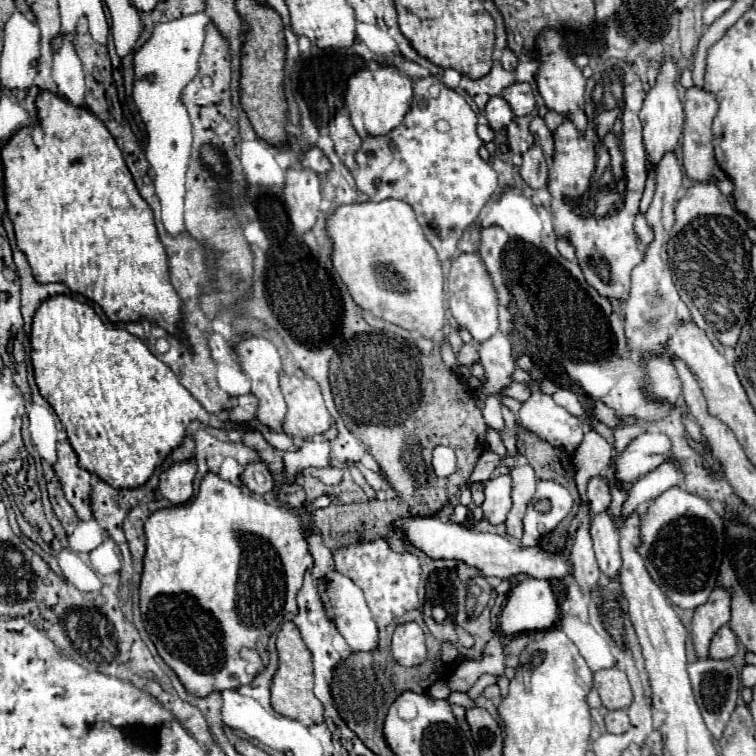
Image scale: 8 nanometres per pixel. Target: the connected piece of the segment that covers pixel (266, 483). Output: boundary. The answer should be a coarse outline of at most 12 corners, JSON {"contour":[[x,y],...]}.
{"contour":[[262,462],[248,464],[242,484],[254,494],[274,488],[272,472]]}

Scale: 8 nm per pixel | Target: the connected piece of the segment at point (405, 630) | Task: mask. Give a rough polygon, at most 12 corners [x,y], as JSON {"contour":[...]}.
{"contour":[[416,622],[394,628],[394,660],[418,666],[426,660],[424,632]]}

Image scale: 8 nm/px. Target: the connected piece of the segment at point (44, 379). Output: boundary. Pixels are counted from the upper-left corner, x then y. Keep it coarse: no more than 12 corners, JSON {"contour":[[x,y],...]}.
{"contour":[[42,302],[36,384],[78,464],[142,486],[192,420],[220,422],[140,338]]}

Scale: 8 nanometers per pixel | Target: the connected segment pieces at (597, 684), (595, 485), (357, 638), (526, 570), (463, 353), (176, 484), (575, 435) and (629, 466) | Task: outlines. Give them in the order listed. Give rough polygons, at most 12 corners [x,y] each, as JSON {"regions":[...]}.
{"regions":[[[618,668],[594,674],[594,688],[608,710],[632,704],[632,688]],[[600,476],[588,484],[592,514],[610,508],[608,484]],[[340,572],[326,606],[352,652],[378,648],[378,626],[360,588]],[[438,518],[398,520],[430,558],[454,558],[484,576],[562,580],[564,554],[524,548]],[[462,344],[458,364],[472,366],[478,362],[474,344]],[[196,460],[160,474],[158,490],[172,504],[194,494]],[[530,382],[518,418],[540,440],[572,454],[582,422]],[[660,432],[640,434],[614,460],[628,486],[672,454]]]}

